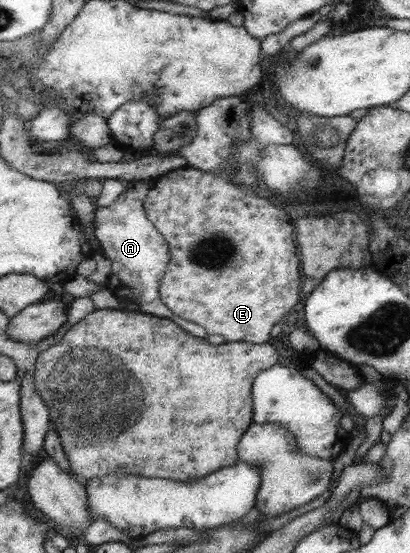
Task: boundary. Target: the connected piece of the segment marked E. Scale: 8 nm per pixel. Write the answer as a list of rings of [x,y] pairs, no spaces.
[[[180,167],[150,180],[148,185],[150,190],[147,193],[147,213],[151,213],[151,221],[155,221],[155,225],[159,225],[159,233],[170,243],[172,250],[171,263],[167,268],[166,275],[163,276],[161,285],[162,301],[179,317],[183,317],[186,322],[197,323],[201,328],[205,328],[208,335],[221,335],[227,342],[251,342],[254,344],[268,342],[271,339],[271,329],[299,301],[299,291],[301,291],[301,271],[299,271],[301,263],[297,257],[297,245],[293,241],[293,233],[297,230],[293,229],[293,225],[291,225],[293,217],[289,217],[289,211],[285,213],[283,209],[277,208],[269,198],[262,198],[257,194],[248,195],[239,186],[230,183],[224,173]]]

